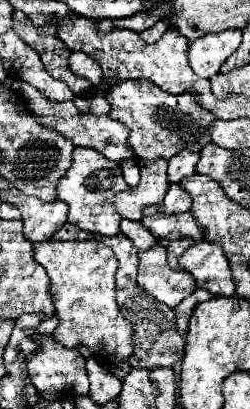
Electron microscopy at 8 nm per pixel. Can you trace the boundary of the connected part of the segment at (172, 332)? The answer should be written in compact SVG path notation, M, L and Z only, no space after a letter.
M79 232L77 240L89 240L89 238L97 238L103 244L107 244L109 248L113 248L113 252L117 254L119 260L119 270L117 270L117 282L115 282L115 290L117 290L117 304L121 314L131 322L133 326L133 354L127 358L127 364L131 368L155 368L161 366L161 350L157 348L155 340L165 340L165 366L173 366L177 362L183 360L183 346L185 346L185 338L177 334L177 326L175 326L175 312L171 308L165 308L165 304L153 300L153 296L149 296L145 290L141 290L137 286L137 248L135 244L123 236L117 234L113 238L109 236L101 236L101 234L91 234L91 232Z

